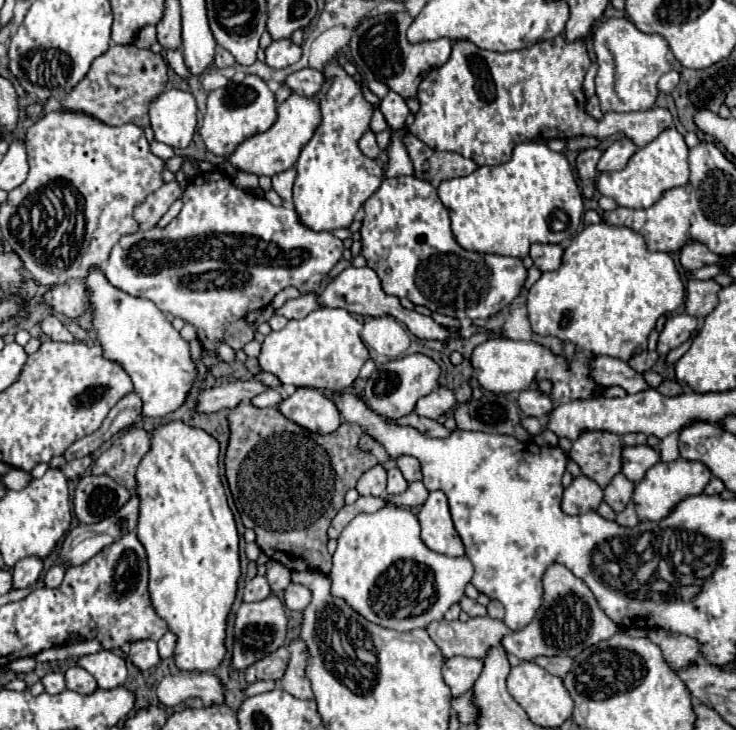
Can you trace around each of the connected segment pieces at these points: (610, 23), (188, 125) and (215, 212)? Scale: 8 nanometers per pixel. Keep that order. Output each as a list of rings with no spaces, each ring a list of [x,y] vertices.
[[[609,18],[593,32],[593,46],[597,52],[599,72],[595,76],[597,96],[603,112],[639,112],[649,110],[657,96],[659,78],[669,72],[667,62],[669,44],[661,34],[645,34],[627,18]]]
[[[165,90],[157,96],[149,108],[151,128],[155,140],[181,150],[193,140],[197,128],[197,104],[191,92],[185,90]]]
[[[215,170],[215,172],[197,174],[197,176],[189,182],[189,186],[187,186],[187,190],[185,190],[185,194],[183,194],[183,208],[181,208],[179,216],[173,218],[165,228],[155,226],[155,228],[149,228],[149,230],[137,230],[135,234],[123,236],[123,238],[113,246],[113,250],[111,250],[109,262],[107,262],[107,266],[105,266],[105,276],[107,276],[107,280],[109,280],[115,288],[119,288],[119,290],[123,290],[123,292],[127,292],[127,294],[131,294],[131,296],[151,300],[161,312],[171,312],[173,316],[183,318],[185,322],[197,326],[197,330],[199,330],[199,342],[203,344],[205,350],[213,352],[213,350],[217,348],[217,344],[223,340],[223,330],[225,330],[225,326],[227,326],[229,322],[235,322],[235,320],[239,320],[239,318],[245,318],[245,314],[251,312],[251,310],[255,310],[255,308],[267,306],[267,304],[273,300],[273,296],[275,296],[277,292],[281,292],[283,288],[295,286],[301,294],[317,292],[317,290],[319,290],[319,284],[321,284],[321,280],[323,280],[323,276],[327,276],[327,272],[341,260],[341,254],[343,254],[343,242],[337,240],[331,232],[315,232],[315,230],[311,230],[311,228],[307,228],[307,226],[299,220],[299,216],[297,216],[297,212],[295,212],[293,208],[273,206],[273,204],[267,202],[265,198],[257,198],[257,196],[251,194],[251,192],[243,192],[243,190],[239,190],[239,188],[235,188],[235,186],[231,184],[231,180],[229,180],[227,174]]]

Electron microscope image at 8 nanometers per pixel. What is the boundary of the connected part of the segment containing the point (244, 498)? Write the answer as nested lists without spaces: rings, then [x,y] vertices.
[[[239,404],[229,412],[229,446],[227,446],[227,480],[245,528],[255,532],[259,548],[291,572],[331,572],[331,554],[327,552],[327,530],[335,514],[345,506],[347,490],[355,488],[359,476],[377,464],[377,458],[359,448],[361,430],[343,422],[331,434],[315,434],[285,418],[277,408],[255,408]]]

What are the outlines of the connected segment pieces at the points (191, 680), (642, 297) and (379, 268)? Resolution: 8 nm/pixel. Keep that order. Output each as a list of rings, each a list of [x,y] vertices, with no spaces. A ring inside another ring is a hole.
[[[181,672],[165,676],[157,686],[157,698],[163,706],[179,706],[183,700],[199,696],[205,706],[223,702],[223,688],[213,672]]]
[[[599,222],[587,226],[565,248],[563,262],[553,272],[543,272],[527,296],[527,310],[535,334],[557,336],[571,340],[577,350],[629,360],[631,356],[647,350],[647,338],[655,328],[659,316],[679,310],[685,302],[685,286],[677,272],[673,258],[667,252],[647,250],[645,238],[631,228]]]
[[[399,176],[399,178],[385,178],[381,188],[365,202],[365,218],[363,218],[363,228],[361,228],[361,254],[363,258],[367,260],[367,266],[373,268],[381,280],[381,288],[391,294],[391,296],[397,296],[397,298],[409,298],[415,306],[425,306],[429,308],[431,312],[439,312],[439,314],[445,314],[445,316],[453,316],[453,318],[483,318],[487,320],[489,316],[501,312],[503,308],[507,308],[521,292],[525,280],[527,280],[527,268],[523,266],[521,258],[509,258],[509,256],[493,256],[493,254],[481,254],[481,252],[469,252],[465,248],[461,248],[451,232],[451,224],[449,224],[449,212],[447,208],[443,206],[443,202],[439,200],[437,196],[437,190],[431,186],[431,184],[425,184],[425,180],[417,180],[415,176]]]

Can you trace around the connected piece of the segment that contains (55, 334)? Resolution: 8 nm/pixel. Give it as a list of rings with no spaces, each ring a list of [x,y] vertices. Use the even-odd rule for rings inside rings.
[[[55,316],[45,318],[45,320],[41,322],[41,330],[43,330],[43,334],[45,334],[47,338],[51,338],[51,340],[55,340],[55,342],[73,342],[73,340],[75,340],[75,338],[71,336],[71,332],[63,326],[63,322],[61,322],[59,318],[55,318]]]

